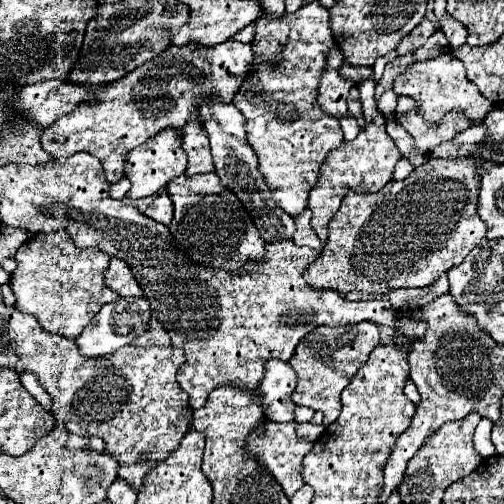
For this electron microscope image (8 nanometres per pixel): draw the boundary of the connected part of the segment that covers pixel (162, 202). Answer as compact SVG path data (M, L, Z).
M168 194L156 196L156 198L152 200L152 204L146 208L144 214L146 214L148 218L152 218L152 220L164 224L164 226L168 226L170 220L172 220L172 202L170 202Z

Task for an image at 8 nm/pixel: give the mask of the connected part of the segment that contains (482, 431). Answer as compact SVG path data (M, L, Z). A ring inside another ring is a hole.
M482 418L476 432L474 432L474 446L476 446L478 454L482 454L484 458L490 458L490 456L496 454L494 444L490 440L490 432L492 432L492 420Z

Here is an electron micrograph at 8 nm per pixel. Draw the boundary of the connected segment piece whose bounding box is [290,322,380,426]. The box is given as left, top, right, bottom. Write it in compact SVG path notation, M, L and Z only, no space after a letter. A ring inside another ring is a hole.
M362 322L356 326L318 326L306 334L294 350L290 366L298 374L298 386L292 394L294 404L320 410L324 414L324 426L330 426L340 414L340 394L350 384L352 376L364 366L370 352L378 346L378 326L374 322Z

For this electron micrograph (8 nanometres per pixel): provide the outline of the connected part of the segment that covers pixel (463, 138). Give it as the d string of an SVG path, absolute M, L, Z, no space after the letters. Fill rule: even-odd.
M472 126L468 128L466 132L458 134L454 138L454 142L460 142L460 144L478 144L478 142L486 142L486 126Z

